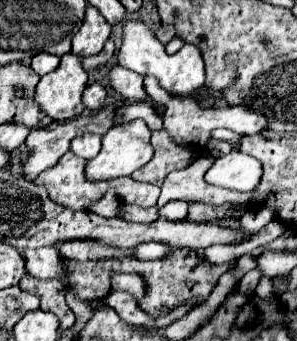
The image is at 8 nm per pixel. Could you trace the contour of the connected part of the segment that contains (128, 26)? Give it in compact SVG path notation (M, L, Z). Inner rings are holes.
M128 16L124 20L124 40L118 50L118 64L140 72L142 76L154 76L158 84L172 96L194 96L204 86L204 60L196 46L184 44L176 54L166 54L164 44L156 40L156 36L146 28L140 20Z

